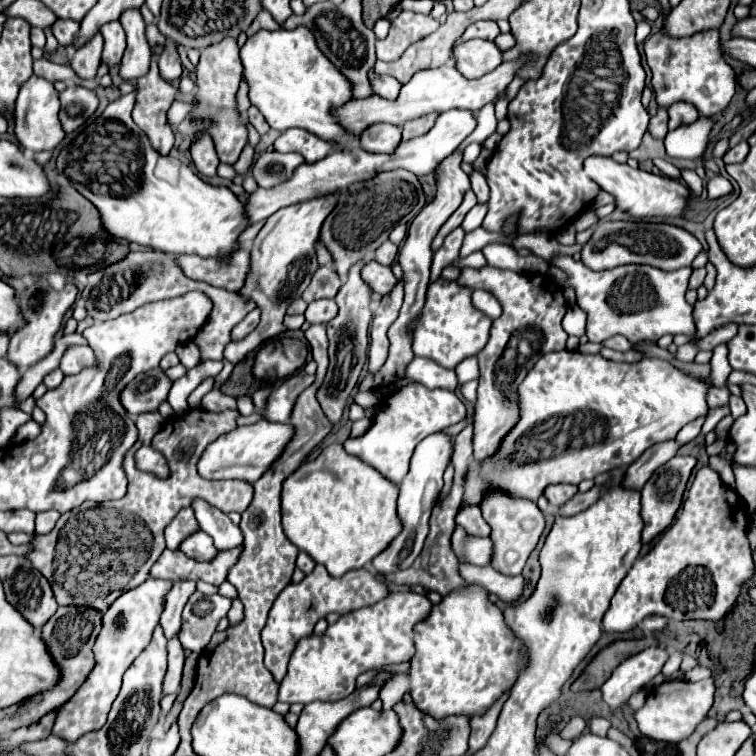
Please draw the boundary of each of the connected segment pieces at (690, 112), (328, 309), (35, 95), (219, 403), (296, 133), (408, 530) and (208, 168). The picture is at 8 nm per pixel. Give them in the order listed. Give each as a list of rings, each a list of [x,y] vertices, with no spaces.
[[[674,102],[670,108],[670,122],[668,122],[668,128],[674,130],[674,126],[682,126],[686,122],[694,122],[694,118],[698,118],[698,110],[690,104],[690,102]]]
[[[320,298],[320,300],[314,300],[308,304],[304,316],[310,324],[318,322],[318,324],[326,324],[330,322],[330,318],[334,318],[338,314],[338,306],[334,300],[330,298]]]
[[[38,76],[28,78],[22,84],[18,98],[14,102],[14,118],[16,118],[14,134],[18,138],[18,144],[30,152],[54,150],[56,144],[64,138],[64,130],[58,122],[58,110],[60,110],[59,94],[53,83]]]
[[[214,388],[210,390],[204,398],[202,398],[202,408],[210,410],[210,412],[218,412],[218,410],[226,410],[226,408],[236,408],[236,398],[222,394],[222,390]]]
[[[290,128],[278,136],[274,142],[276,152],[298,152],[306,158],[306,162],[318,162],[326,158],[326,154],[334,148],[334,142],[326,142],[302,128]]]
[[[434,432],[430,436],[426,436],[414,450],[414,456],[410,460],[410,472],[406,474],[406,478],[400,484],[400,496],[398,496],[398,518],[402,522],[402,530],[400,534],[394,538],[394,542],[390,542],[386,546],[386,550],[382,550],[382,554],[378,554],[372,560],[372,568],[376,572],[396,572],[396,570],[404,570],[406,566],[410,566],[410,562],[414,562],[414,558],[420,554],[426,534],[428,534],[428,520],[432,514],[432,508],[438,500],[438,494],[442,490],[442,476],[446,466],[450,464],[450,456],[452,456],[452,436],[448,436],[446,432]]]
[[[202,134],[198,136],[192,146],[190,146],[190,154],[192,160],[196,164],[196,168],[204,174],[204,176],[216,176],[216,168],[220,164],[216,150],[214,150],[214,142],[210,138],[210,134]]]

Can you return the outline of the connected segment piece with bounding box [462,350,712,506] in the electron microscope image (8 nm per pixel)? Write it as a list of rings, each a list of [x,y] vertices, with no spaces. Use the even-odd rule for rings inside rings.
[[[560,350],[560,352],[548,352],[548,354],[542,354],[542,358],[532,366],[532,370],[526,374],[524,382],[518,386],[518,404],[520,404],[520,418],[518,422],[512,426],[512,430],[502,438],[500,442],[500,448],[490,456],[490,458],[484,458],[480,462],[472,460],[470,466],[468,466],[468,472],[464,476],[464,498],[462,498],[462,506],[480,506],[480,502],[484,500],[484,496],[488,494],[488,490],[502,490],[506,492],[510,498],[526,498],[526,500],[532,500],[536,502],[546,486],[550,484],[580,484],[582,480],[586,478],[596,478],[598,474],[604,474],[604,472],[610,472],[614,468],[626,468],[630,466],[634,460],[638,460],[642,456],[644,450],[648,450],[654,442],[664,442],[666,438],[674,438],[678,434],[678,430],[692,422],[694,418],[698,416],[706,416],[708,414],[708,404],[706,404],[706,392],[712,388],[712,382],[708,380],[708,384],[704,380],[698,380],[690,374],[684,374],[682,370],[678,370],[674,364],[666,362],[666,360],[660,360],[660,358],[644,358],[636,364],[622,364],[622,362],[612,362],[612,360],[606,360],[602,358],[600,354],[580,354],[578,350]],[[554,418],[554,428],[550,430],[550,426],[544,426],[548,420]]]

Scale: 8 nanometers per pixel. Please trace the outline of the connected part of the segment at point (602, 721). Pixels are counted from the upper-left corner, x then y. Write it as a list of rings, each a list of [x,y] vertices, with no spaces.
[[[605,717],[592,718],[588,721],[588,727],[592,734],[604,736],[604,734],[606,734],[606,730],[610,728],[610,722],[608,722],[608,719]]]

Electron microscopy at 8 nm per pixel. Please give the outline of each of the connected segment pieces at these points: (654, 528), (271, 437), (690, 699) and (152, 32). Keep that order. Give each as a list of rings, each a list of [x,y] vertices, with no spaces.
[[[674,456],[664,466],[660,466],[650,480],[642,488],[642,518],[644,518],[644,530],[642,530],[642,542],[654,540],[658,534],[662,534],[676,516],[676,510],[682,504],[682,494],[686,490],[686,482],[692,474],[692,468],[696,466],[694,456]]]
[[[258,420],[248,426],[236,426],[236,430],[218,436],[206,446],[198,460],[198,474],[206,480],[244,480],[254,484],[262,476],[262,470],[266,470],[266,466],[278,458],[282,446],[286,446],[290,440],[290,434],[290,424],[274,424],[266,420]]]
[[[706,678],[700,682],[668,680],[656,686],[652,694],[648,694],[644,706],[634,712],[634,720],[638,722],[638,728],[644,736],[678,744],[680,740],[688,738],[694,732],[694,728],[706,718],[708,710],[712,708],[712,700],[714,700],[714,680],[712,678]]]
[[[148,24],[148,26],[146,26],[146,40],[148,40],[150,48],[154,48],[154,46],[162,46],[162,44],[166,42],[166,38],[160,34],[160,30],[158,30],[156,24]]]

